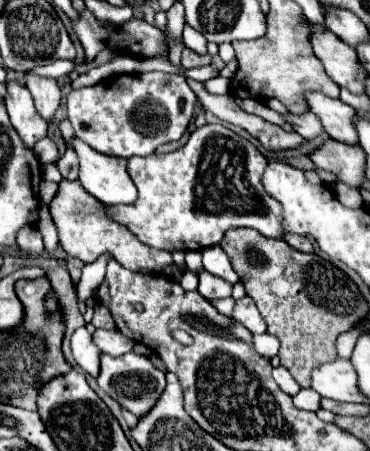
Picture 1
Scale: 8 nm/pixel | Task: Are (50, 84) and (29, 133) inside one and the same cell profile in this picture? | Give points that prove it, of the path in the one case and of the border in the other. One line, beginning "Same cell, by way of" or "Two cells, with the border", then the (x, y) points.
Two cells, with the border (25, 85), (30, 90), (38, 115), (42, 119), (44, 119), (44, 121), (46, 121), (46, 123), (48, 124)

